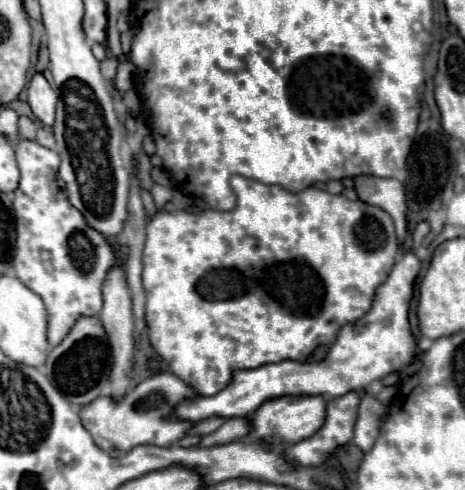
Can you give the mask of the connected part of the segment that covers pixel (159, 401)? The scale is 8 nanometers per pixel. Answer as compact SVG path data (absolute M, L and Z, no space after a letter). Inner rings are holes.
M161 372L137 384L121 400L105 396L91 402L91 406L81 408L83 426L91 430L91 436L95 442L99 442L99 446L103 446L103 450L117 448L121 452L127 452L131 446L139 444L171 446L175 440L185 436L191 426L187 426L187 422L163 422L163 414L167 414L167 410L171 410L179 398L187 398L187 394L193 394L193 390L185 382L179 382L179 378L175 378L171 372Z

